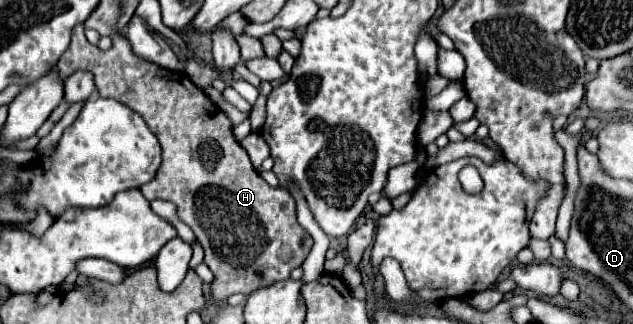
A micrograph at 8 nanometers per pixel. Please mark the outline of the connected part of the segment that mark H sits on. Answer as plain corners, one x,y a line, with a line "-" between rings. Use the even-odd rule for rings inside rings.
82,23
74,27
70,47
62,53
56,67
62,79
76,69
92,71
100,97
116,99
132,111
140,113
150,131
158,137
162,147
162,163
156,171
156,177
142,185
140,191
148,201
166,199
176,203
178,217
194,231
204,247
204,263
214,273
210,291
216,303
228,299
234,293
250,295
260,287
270,287
278,281
284,281
290,277
292,269
304,263
314,245
314,239
298,225
292,195
282,187
270,187
258,175
246,149
234,139
230,119
218,111
218,107
204,95
200,87
192,83
188,75
158,69
158,65
150,65
148,61
138,61
138,57
130,53
130,45
124,37
116,37
110,51
100,51
96,45
86,41

